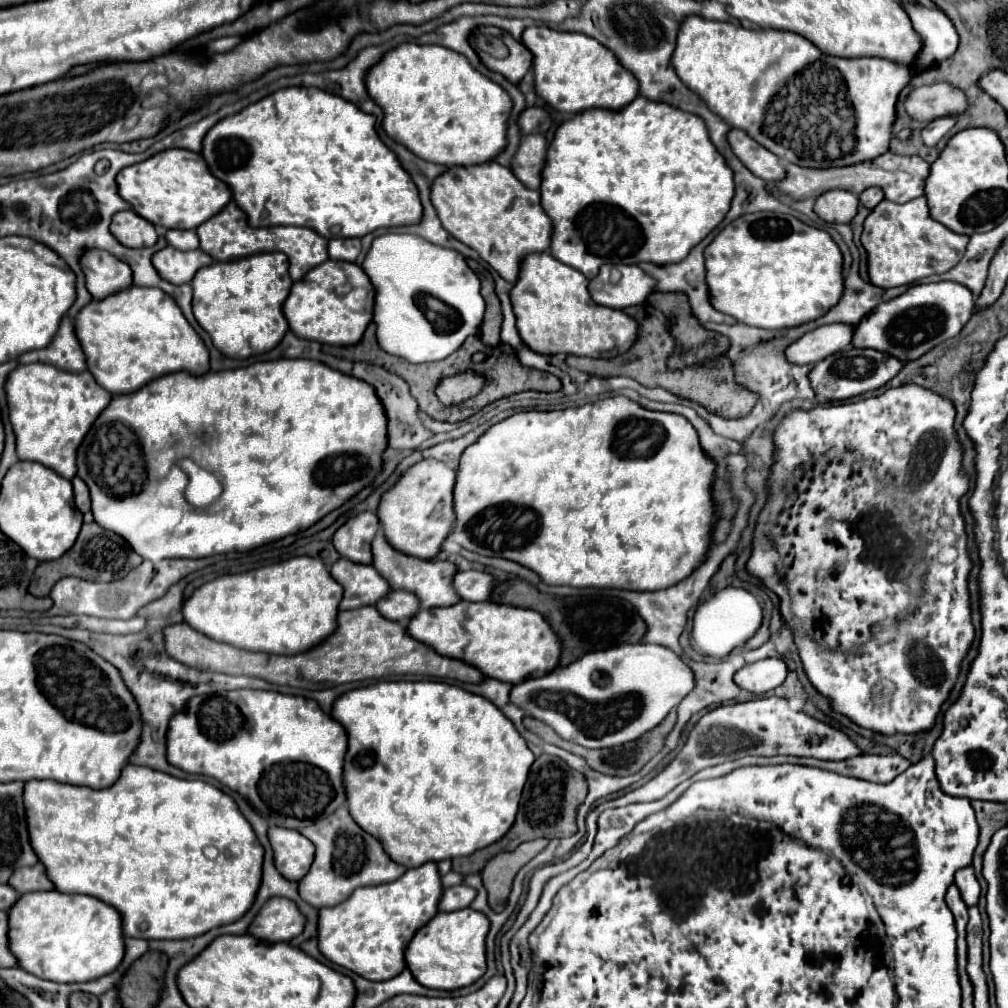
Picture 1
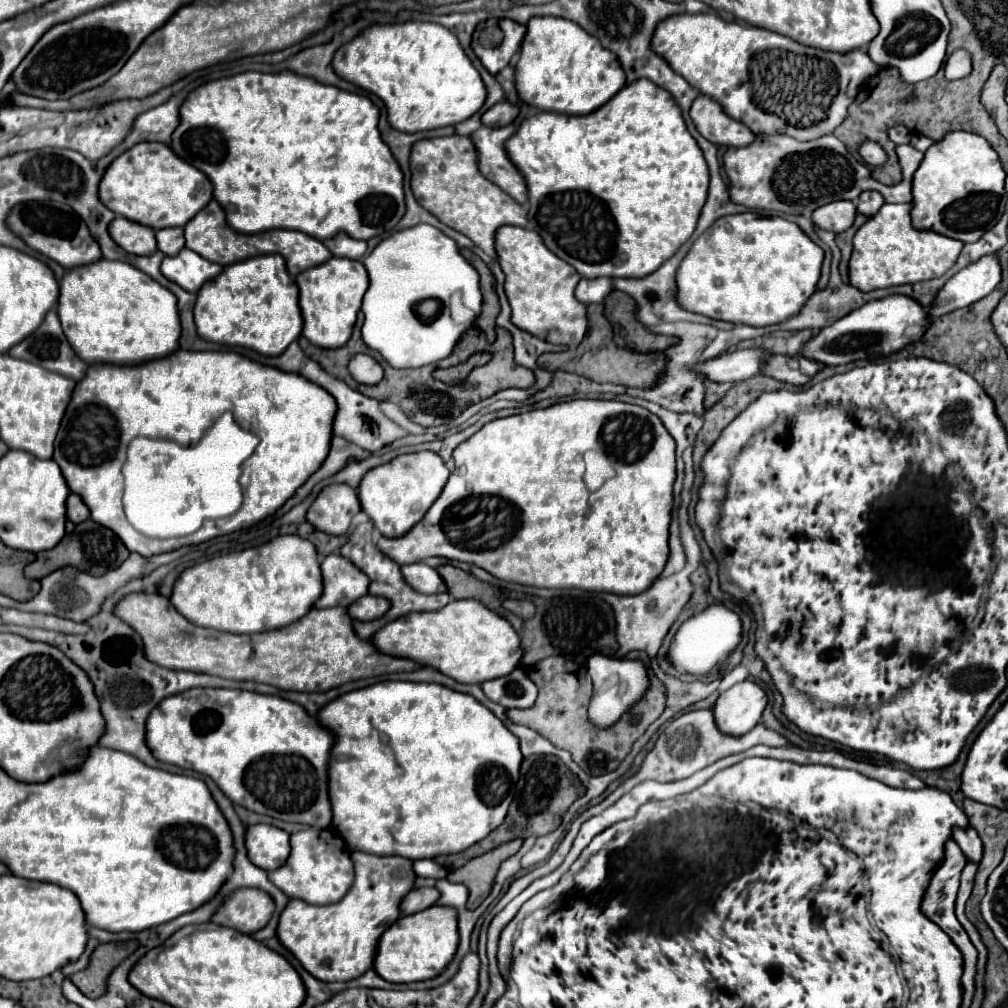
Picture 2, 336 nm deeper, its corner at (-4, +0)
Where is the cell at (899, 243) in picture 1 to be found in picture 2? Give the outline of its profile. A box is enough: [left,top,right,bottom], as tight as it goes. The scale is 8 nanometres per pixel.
[849,204,963,292]

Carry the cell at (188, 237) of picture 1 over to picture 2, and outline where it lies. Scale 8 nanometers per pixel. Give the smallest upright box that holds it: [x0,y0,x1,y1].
[155,228,185,256]

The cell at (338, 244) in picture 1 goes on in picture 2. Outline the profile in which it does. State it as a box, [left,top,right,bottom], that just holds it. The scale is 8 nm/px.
[323,234,367,260]

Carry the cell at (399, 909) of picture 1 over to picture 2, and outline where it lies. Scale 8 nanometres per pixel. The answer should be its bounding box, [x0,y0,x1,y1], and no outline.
[277,852,415,982]

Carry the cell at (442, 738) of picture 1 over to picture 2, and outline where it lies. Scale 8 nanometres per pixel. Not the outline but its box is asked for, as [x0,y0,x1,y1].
[319,682,523,860]

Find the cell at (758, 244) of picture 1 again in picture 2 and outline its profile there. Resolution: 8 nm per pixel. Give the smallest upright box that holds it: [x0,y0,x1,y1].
[677,212,823,328]

